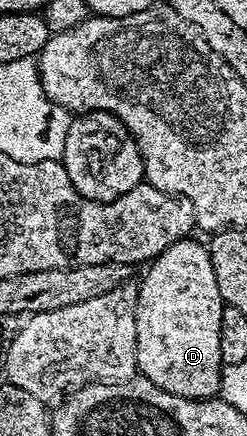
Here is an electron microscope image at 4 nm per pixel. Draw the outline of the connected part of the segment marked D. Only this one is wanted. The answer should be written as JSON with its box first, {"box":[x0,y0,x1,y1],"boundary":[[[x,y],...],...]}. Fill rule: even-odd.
{"box":[136,238,225,399],"boundary":[[[195,238],[180,239],[166,248],[157,259],[147,264],[148,272],[144,280],[139,280],[138,305],[138,349],[136,365],[139,374],[148,379],[158,389],[174,393],[186,399],[210,399],[220,390],[220,350],[218,349],[218,329],[222,325],[225,309],[224,298],[214,277],[214,265],[203,242],[195,243]]]}

